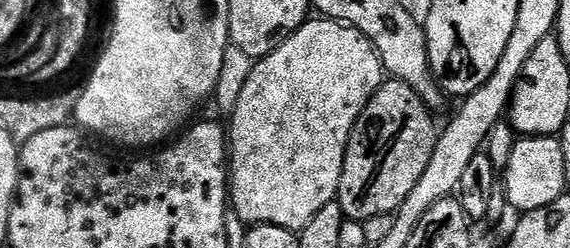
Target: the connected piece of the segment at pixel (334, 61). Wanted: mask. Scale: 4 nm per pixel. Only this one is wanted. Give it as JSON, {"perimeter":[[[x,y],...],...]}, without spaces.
{"perimeter":[[[309,19],[294,35],[290,35],[270,55],[259,58],[256,65],[248,73],[240,94],[236,97],[236,110],[232,113],[232,129],[230,125],[230,205],[235,209],[246,226],[273,225],[299,231],[326,207],[326,203],[337,200],[340,191],[340,176],[344,166],[344,156],[348,140],[352,134],[354,123],[362,115],[366,103],[379,90],[386,80],[384,64],[381,63],[372,41],[366,39],[353,25],[345,25],[343,21],[329,21],[327,19]]]}

